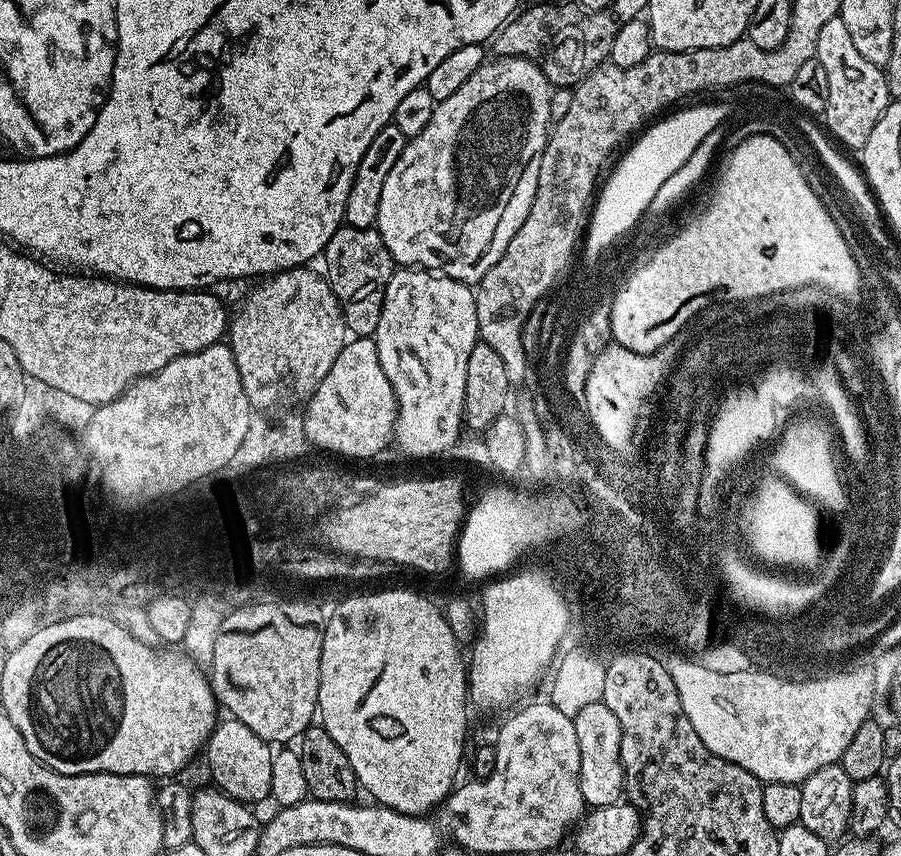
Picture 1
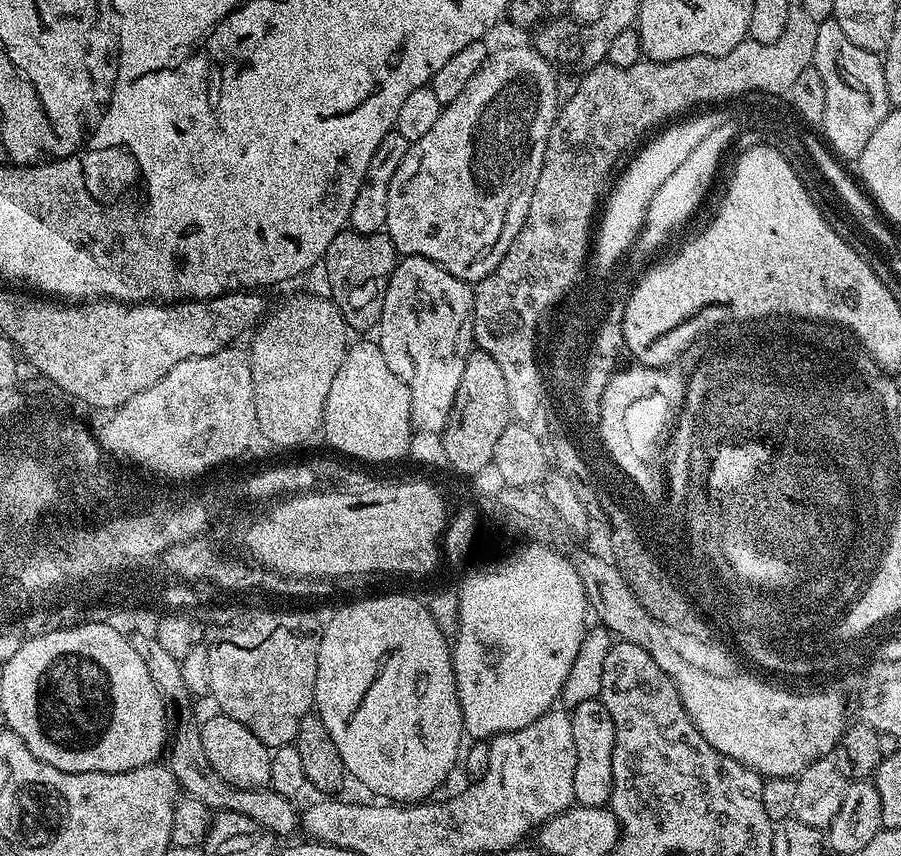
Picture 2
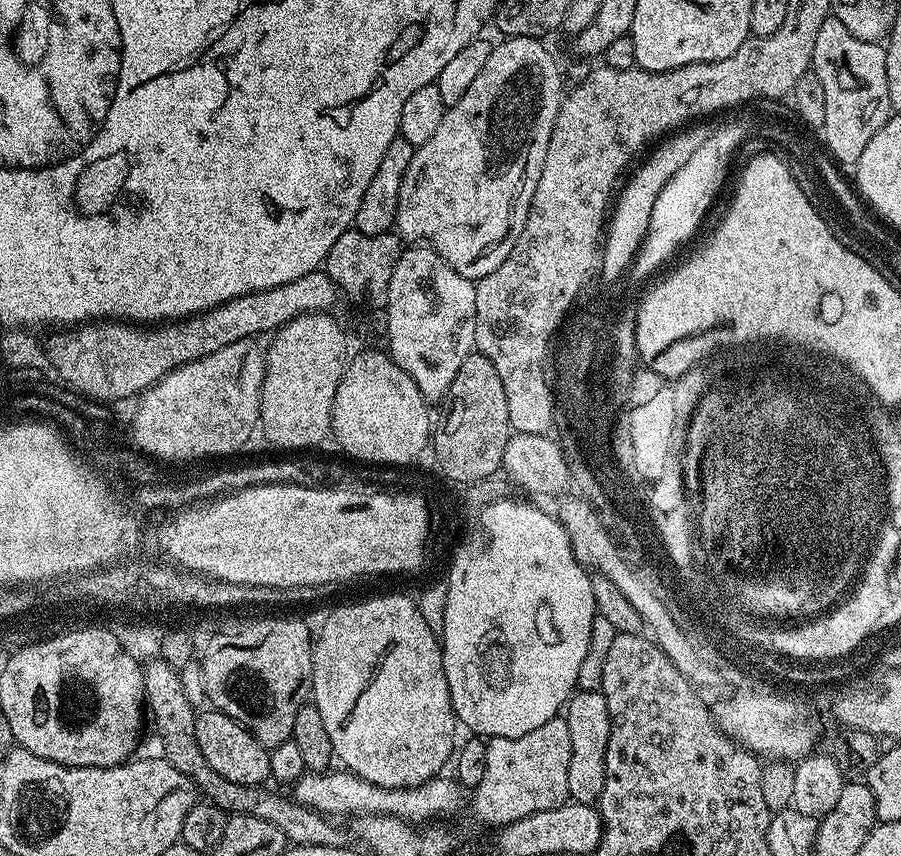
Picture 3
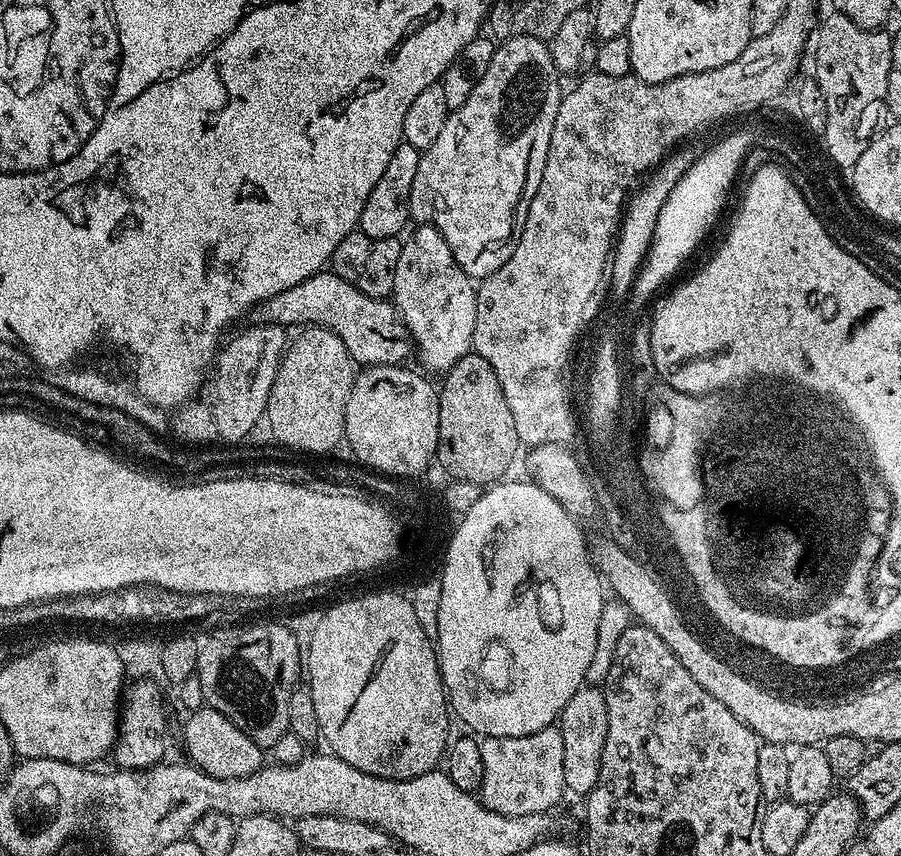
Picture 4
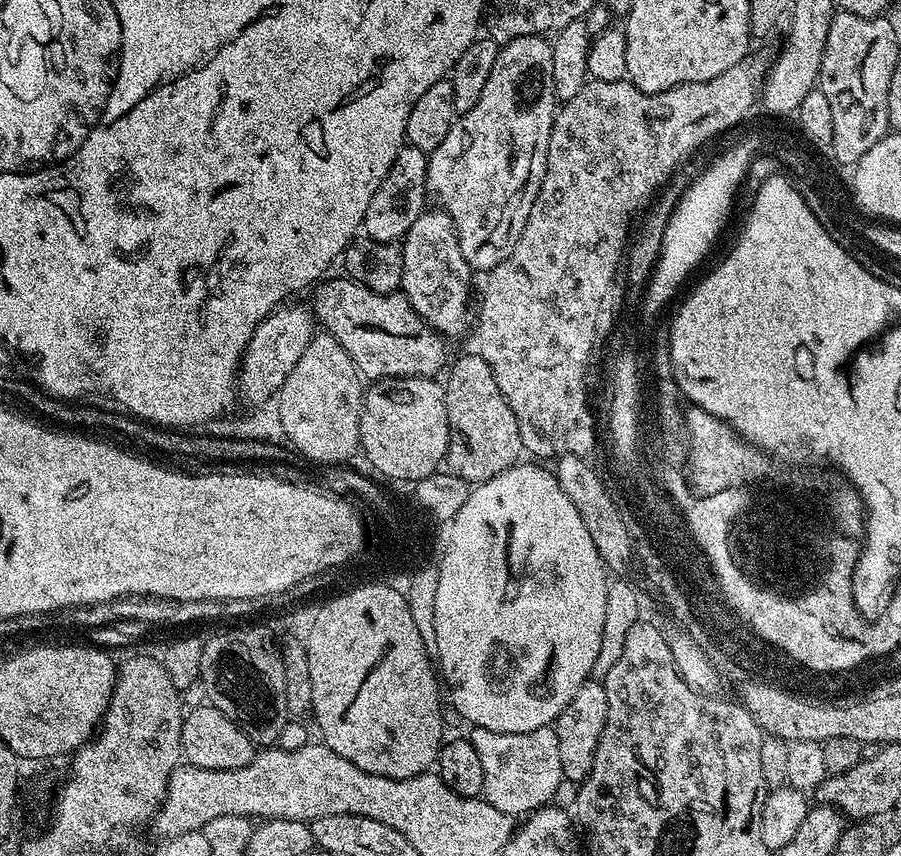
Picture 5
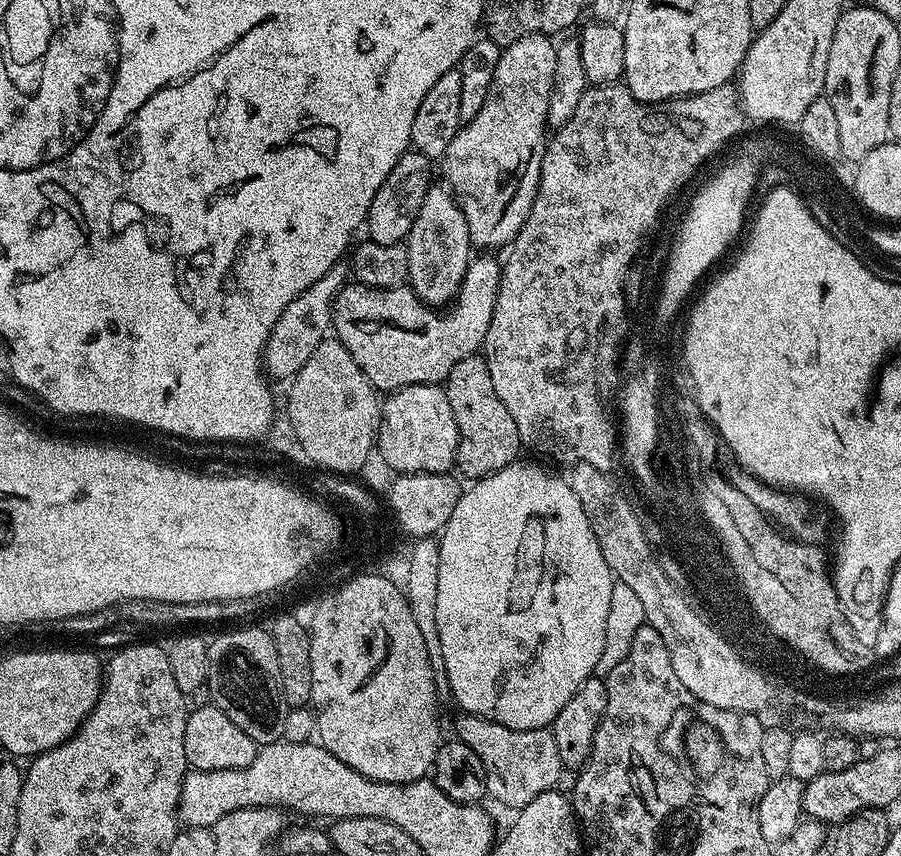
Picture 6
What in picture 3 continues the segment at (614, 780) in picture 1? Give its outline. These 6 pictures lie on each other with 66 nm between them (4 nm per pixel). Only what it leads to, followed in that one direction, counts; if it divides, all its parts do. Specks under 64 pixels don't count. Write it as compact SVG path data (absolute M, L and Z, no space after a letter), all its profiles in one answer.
M598 690L595 692L577 691L569 699L563 713L566 726L570 726L570 775L566 778L568 795L575 803L595 805L602 794L602 786L606 786L606 746L610 742L610 706L606 706L606 698Z

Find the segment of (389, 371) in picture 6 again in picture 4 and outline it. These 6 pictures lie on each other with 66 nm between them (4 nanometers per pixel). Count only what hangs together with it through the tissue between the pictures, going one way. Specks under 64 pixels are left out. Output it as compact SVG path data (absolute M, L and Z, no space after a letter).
M321 270L306 282L298 282L298 286L290 286L290 290L282 290L282 294L274 294L274 298L262 300L251 309L252 324L300 324L299 326L315 326L328 328L335 336L342 338L346 350L353 361L360 366L378 364L395 364L410 356L410 337L399 312L387 299L379 300L373 296L362 294L350 282L346 282L337 272Z

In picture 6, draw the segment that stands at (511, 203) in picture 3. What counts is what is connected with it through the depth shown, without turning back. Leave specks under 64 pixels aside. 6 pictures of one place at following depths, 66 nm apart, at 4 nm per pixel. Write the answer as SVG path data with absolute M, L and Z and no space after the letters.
M530 34L518 38L518 42L507 45L501 51L498 58L498 66L494 68L494 78L490 82L490 90L486 102L482 102L482 110L478 110L478 114L474 114L472 120L467 121L459 130L458 134L454 134L454 142L450 142L450 146L446 150L446 154L442 158L444 164L444 176L447 187L450 189L457 202L460 204L462 214L466 214L466 222L470 230L470 238L472 239L472 247L476 250L496 250L492 248L500 248L511 245L512 241L522 230L522 226L527 222L528 215L532 209L532 203L536 197L536 191L540 185L540 171L542 170L542 158L544 157L544 149L546 147L546 133L549 131L548 123L548 107L550 106L550 90L554 82L554 58L556 57L557 45L551 44L549 37L544 34Z

